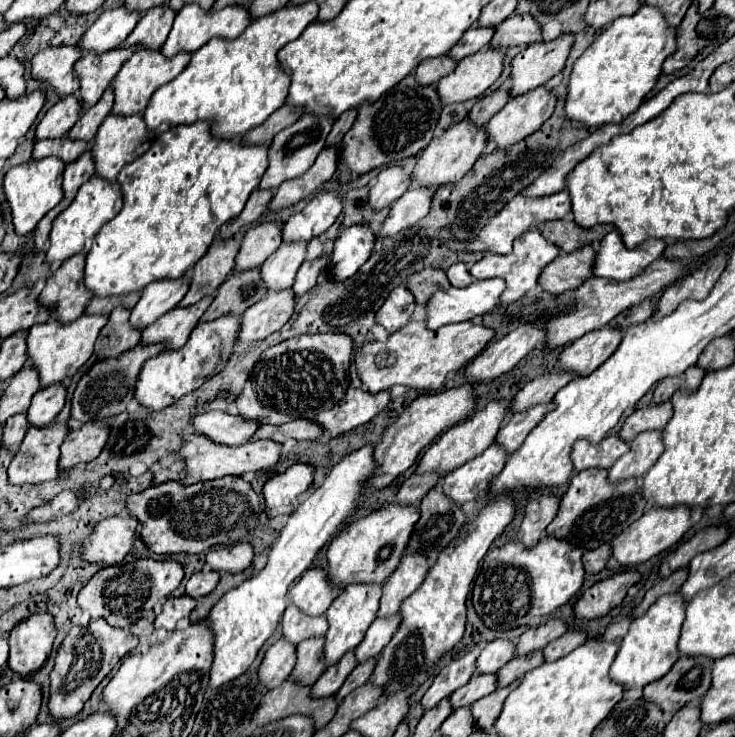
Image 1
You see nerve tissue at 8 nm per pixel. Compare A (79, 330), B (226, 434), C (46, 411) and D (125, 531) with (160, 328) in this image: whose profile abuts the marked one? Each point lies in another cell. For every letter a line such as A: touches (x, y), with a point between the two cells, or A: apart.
A: apart
B: apart
C: apart
D: apart

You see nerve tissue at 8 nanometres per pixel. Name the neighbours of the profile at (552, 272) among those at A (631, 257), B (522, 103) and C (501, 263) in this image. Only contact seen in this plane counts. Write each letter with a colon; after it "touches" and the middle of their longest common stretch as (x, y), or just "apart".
A: touches (593, 262)
B: apart
C: touches (545, 266)

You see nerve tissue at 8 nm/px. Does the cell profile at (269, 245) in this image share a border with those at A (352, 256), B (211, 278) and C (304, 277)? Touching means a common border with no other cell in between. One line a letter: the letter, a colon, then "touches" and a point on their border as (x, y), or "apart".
A: apart
B: touches (236, 255)
C: apart

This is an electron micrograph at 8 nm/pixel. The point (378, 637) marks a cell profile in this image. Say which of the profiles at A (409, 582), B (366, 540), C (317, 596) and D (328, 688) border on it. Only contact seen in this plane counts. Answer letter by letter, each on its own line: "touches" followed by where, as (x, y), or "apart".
A: touches (388, 615)
B: apart
C: apart
D: touches (355, 656)

